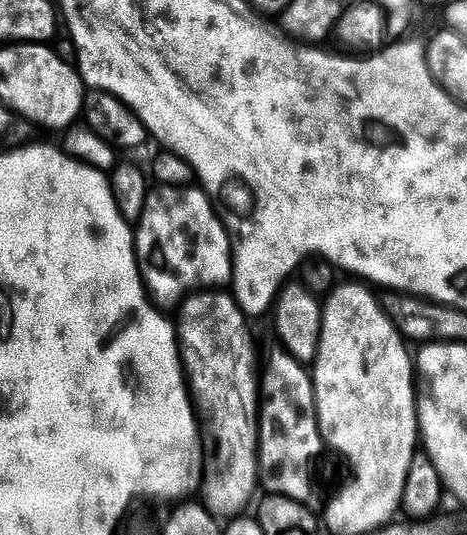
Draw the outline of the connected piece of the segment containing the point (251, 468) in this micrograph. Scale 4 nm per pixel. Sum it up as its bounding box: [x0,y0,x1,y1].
[175,292,259,516]

